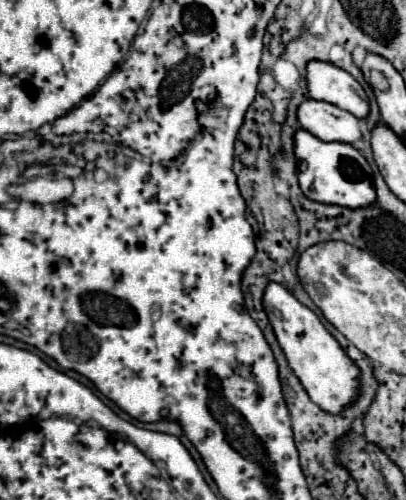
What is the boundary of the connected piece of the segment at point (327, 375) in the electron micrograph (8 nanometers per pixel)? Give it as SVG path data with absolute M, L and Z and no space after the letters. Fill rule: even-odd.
M276 282L268 284L266 288L264 310L270 318L270 324L276 332L276 338L286 354L290 368L302 382L312 402L328 414L340 414L346 406L350 406L350 402L356 402L360 368L348 358L338 340L324 328L320 318L310 308L300 304L282 284Z

